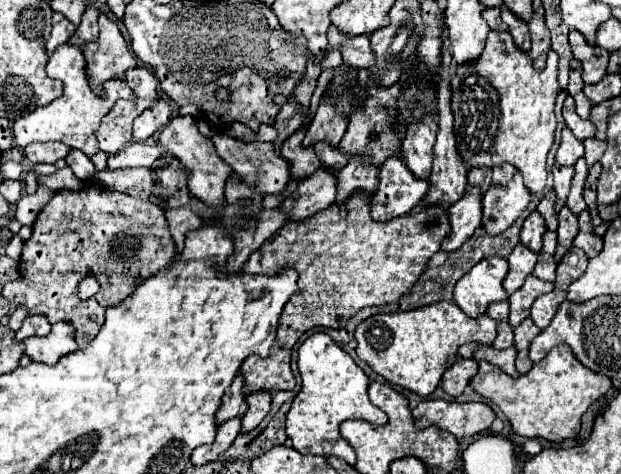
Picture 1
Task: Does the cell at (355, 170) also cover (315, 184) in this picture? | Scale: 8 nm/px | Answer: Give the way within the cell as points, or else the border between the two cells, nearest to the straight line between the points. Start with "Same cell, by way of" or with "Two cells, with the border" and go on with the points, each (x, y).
Two cells, with the border (336, 202), (336, 195), (338, 194), (337, 173)

